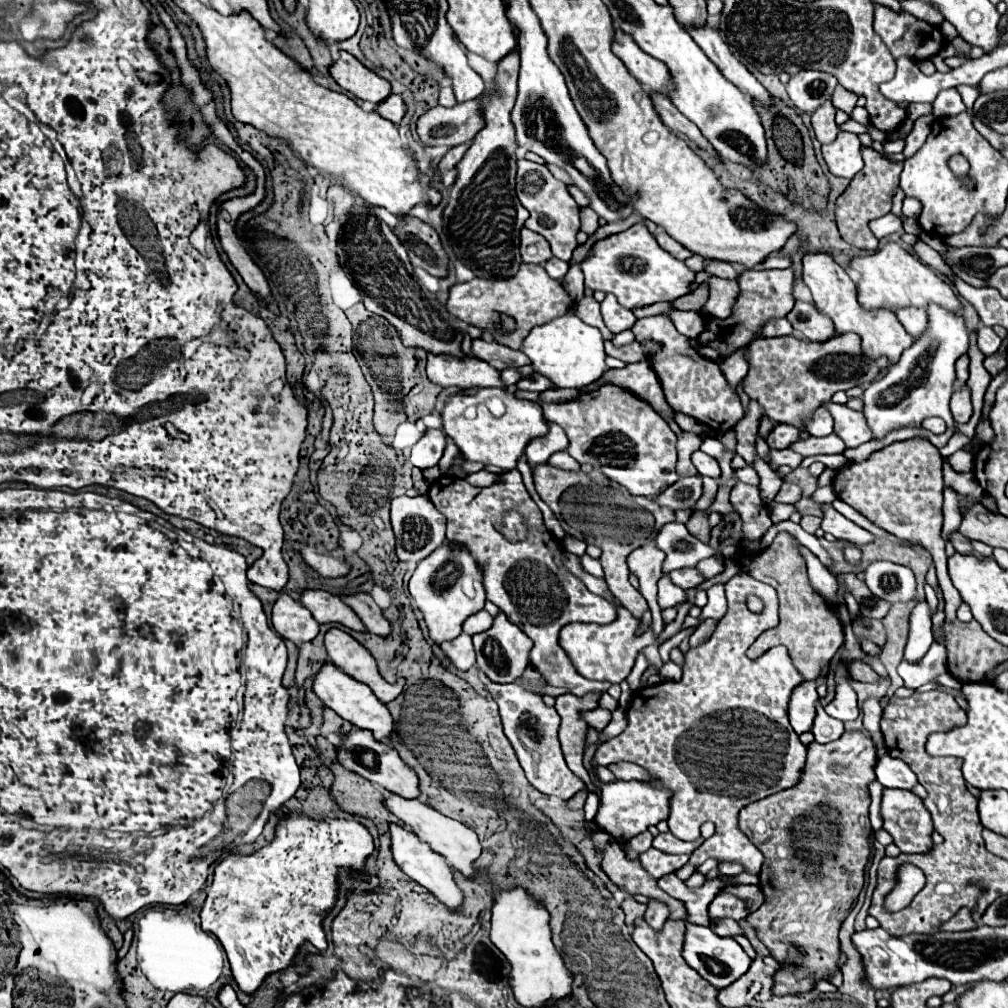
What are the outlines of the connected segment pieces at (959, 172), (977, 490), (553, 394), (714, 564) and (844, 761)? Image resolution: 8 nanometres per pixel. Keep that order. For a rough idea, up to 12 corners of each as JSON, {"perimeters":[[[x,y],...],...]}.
{"perimeters":[[[962,156],[950,160],[950,170],[966,178],[970,166]],[[944,458],[944,482],[960,494],[980,498],[983,489],[976,477],[952,470]],[[558,386],[540,392],[544,402],[574,400],[578,390],[560,390]],[[708,558],[696,566],[704,578],[714,578],[724,570],[724,562]],[[807,746],[744,806],[776,996],[838,970],[870,854],[876,748]]]}

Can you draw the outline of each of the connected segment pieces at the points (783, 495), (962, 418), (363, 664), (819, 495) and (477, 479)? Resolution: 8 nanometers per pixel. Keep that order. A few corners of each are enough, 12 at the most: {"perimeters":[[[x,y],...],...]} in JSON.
{"perimeters":[[[782,484],[776,502],[794,504],[802,496],[796,484]],[[970,388],[952,394],[950,410],[958,424],[972,416]],[[326,632],[328,658],[390,702],[404,686],[380,676],[372,654],[348,632]],[[832,486],[816,488],[814,502],[834,502]],[[488,470],[468,474],[472,486],[490,486],[496,476]]]}

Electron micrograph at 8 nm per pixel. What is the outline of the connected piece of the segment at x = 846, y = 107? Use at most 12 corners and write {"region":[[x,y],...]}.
{"region":[[842,86],[834,90],[834,108],[852,114],[858,96]]}

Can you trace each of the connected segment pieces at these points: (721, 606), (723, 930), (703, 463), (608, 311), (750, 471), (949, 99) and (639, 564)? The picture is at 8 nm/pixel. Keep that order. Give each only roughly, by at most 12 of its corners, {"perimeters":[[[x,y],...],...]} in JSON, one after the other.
{"perimeters":[[[724,586],[707,591],[708,604],[702,618],[720,620],[726,614]],[[716,920],[714,932],[720,936],[740,934],[738,922]],[[702,450],[692,454],[692,462],[702,476],[720,476],[716,458]],[[616,296],[602,300],[602,318],[612,334],[636,322],[634,312],[620,306]],[[752,466],[734,470],[742,482],[758,484],[758,474]],[[956,88],[944,90],[934,100],[936,118],[956,116],[964,102]],[[654,542],[628,556],[628,568],[640,580],[640,594],[648,600],[652,628],[664,622],[657,602],[664,552]]]}

